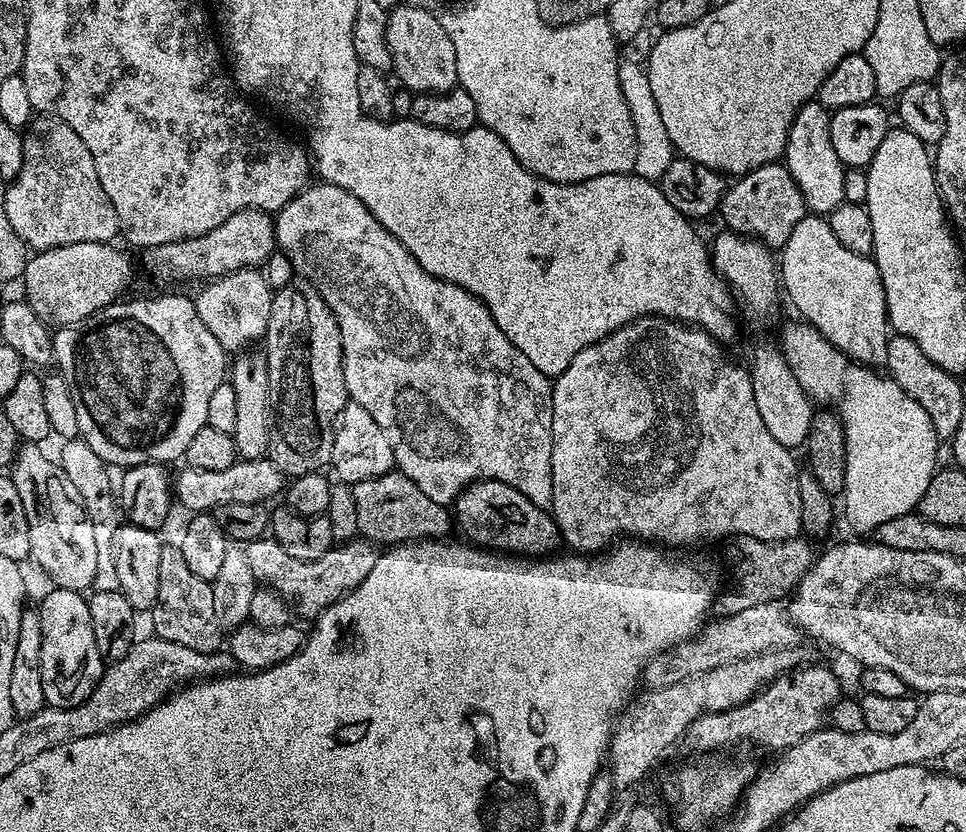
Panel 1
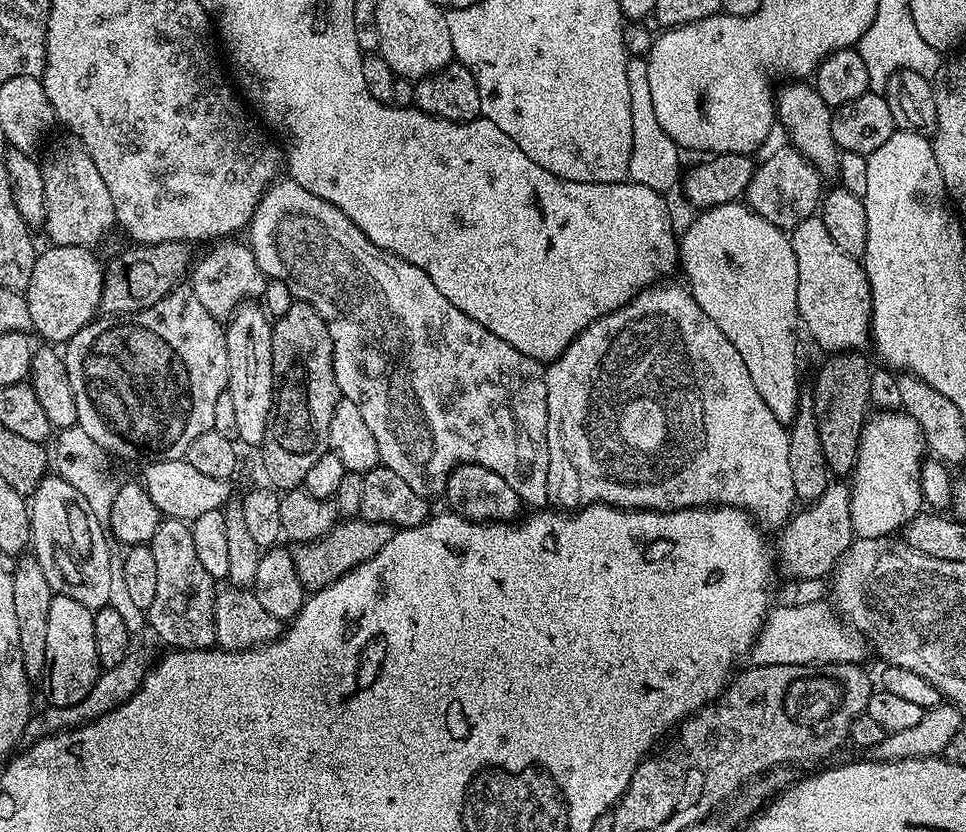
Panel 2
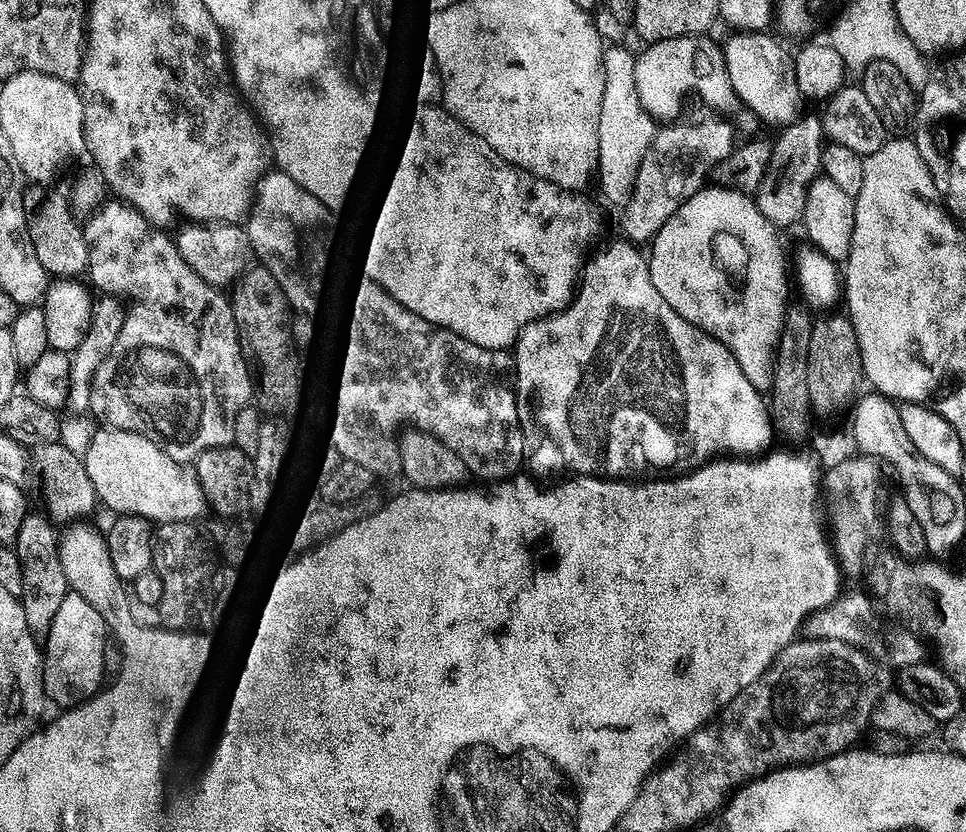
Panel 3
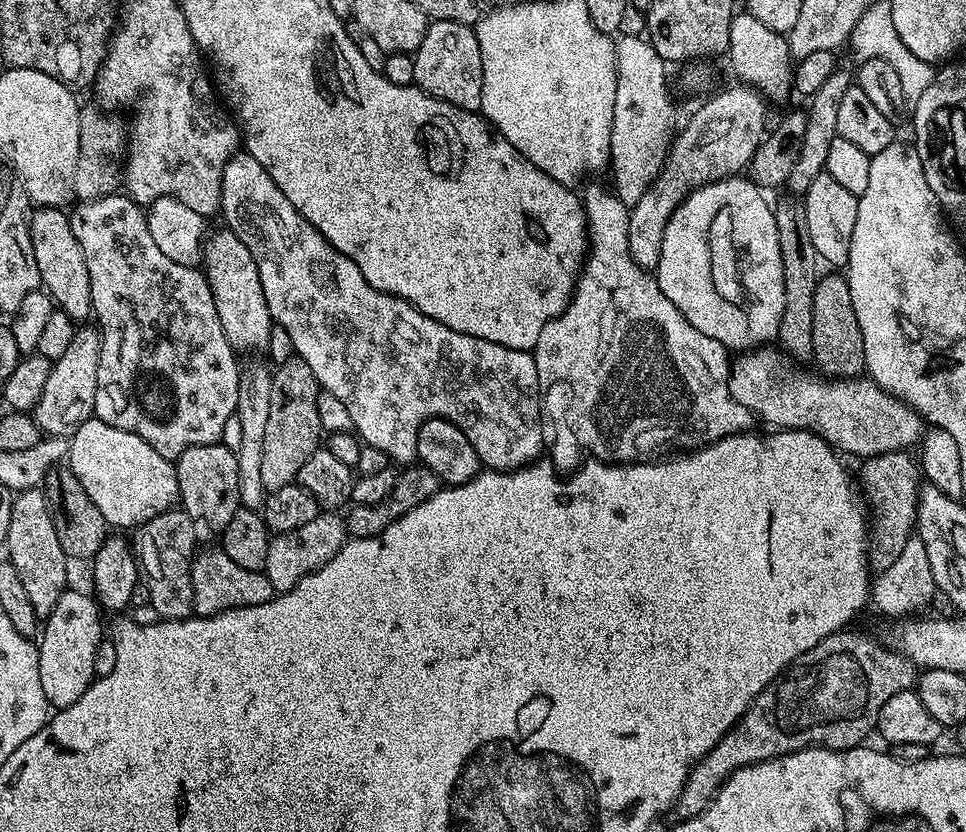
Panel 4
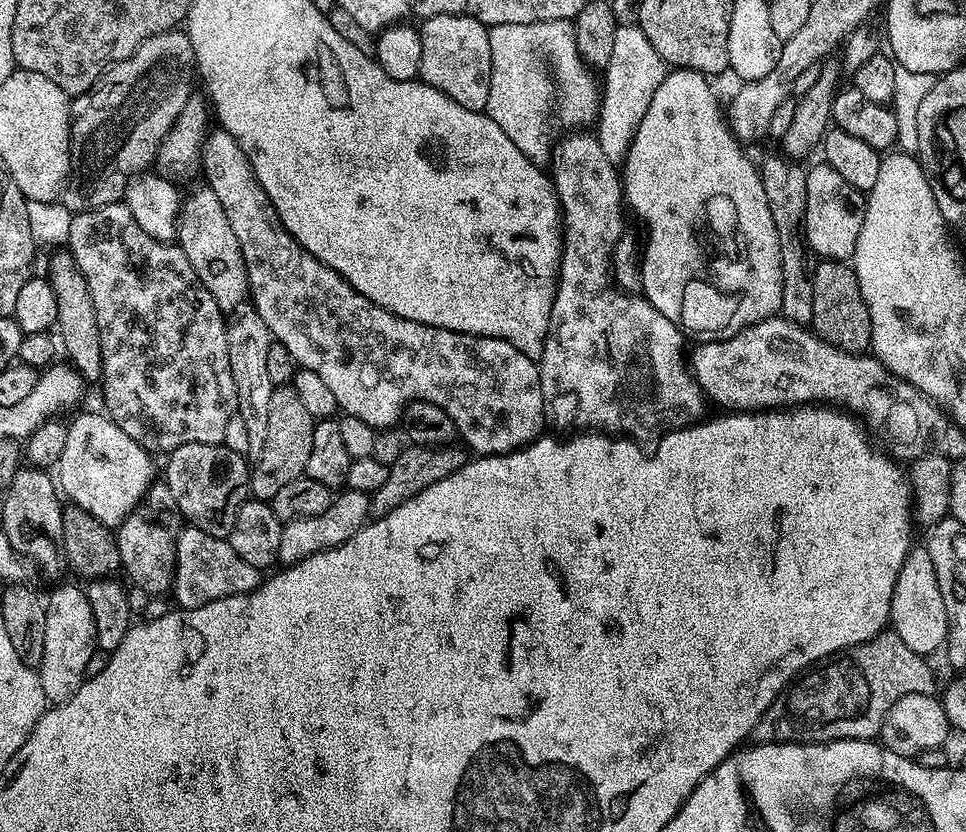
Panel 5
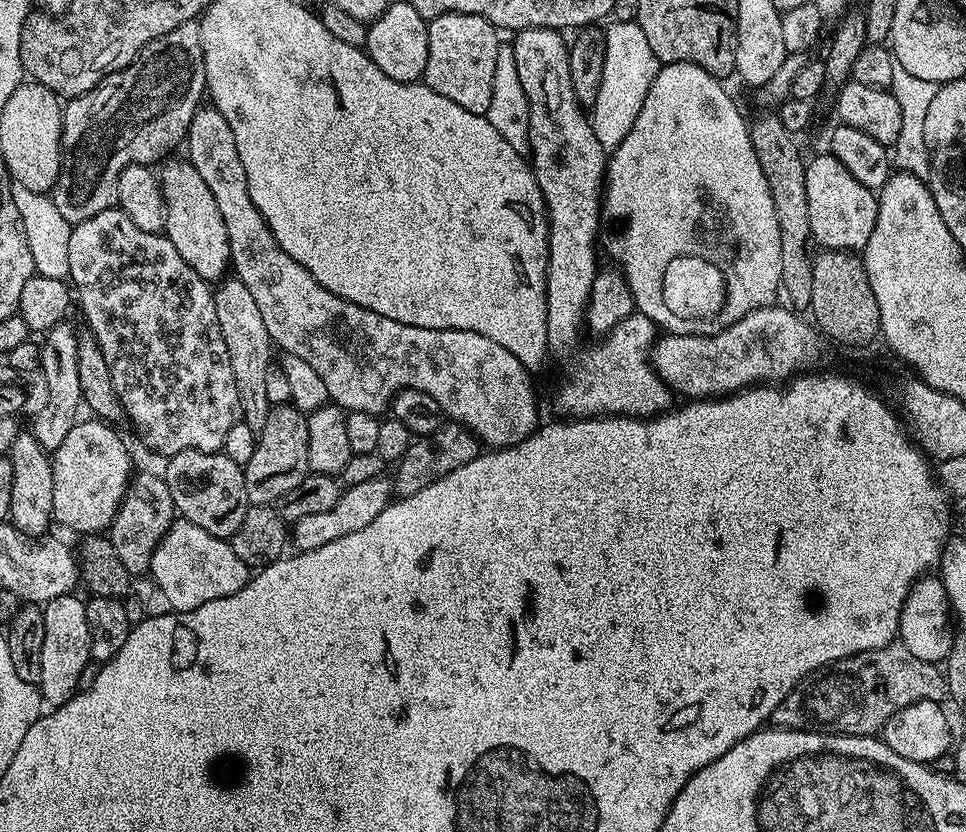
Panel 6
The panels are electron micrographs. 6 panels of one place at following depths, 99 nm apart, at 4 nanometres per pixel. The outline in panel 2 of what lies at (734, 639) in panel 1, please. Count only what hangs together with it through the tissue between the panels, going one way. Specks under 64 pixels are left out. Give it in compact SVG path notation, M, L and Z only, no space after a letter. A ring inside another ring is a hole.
M816 600L813 604L800 604L795 608L792 604L784 604L781 608L773 607L769 611L767 618L764 620L764 627L761 628L758 635L756 635L756 641L753 642L750 649L750 660L753 665L765 664L766 666L802 666L803 664L858 664L863 665L864 659L867 658L869 652L870 656L870 645L851 624L847 623L843 616L836 611L835 607L831 603Z

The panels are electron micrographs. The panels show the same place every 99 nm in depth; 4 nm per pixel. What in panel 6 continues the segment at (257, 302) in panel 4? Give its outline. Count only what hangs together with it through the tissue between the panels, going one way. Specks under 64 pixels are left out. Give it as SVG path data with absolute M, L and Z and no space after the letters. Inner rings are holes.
M168 158L159 165L158 183L160 193L164 196L163 235L182 254L190 267L209 284L221 281L229 271L232 263L230 238L226 234L226 222L214 202L214 194L206 187L206 182L198 175L198 170L187 158L172 160Z

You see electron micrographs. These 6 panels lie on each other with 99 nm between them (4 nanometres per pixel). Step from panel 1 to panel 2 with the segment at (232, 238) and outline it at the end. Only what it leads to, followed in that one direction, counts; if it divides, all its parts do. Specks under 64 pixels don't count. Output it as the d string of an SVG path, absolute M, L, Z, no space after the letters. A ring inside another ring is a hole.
M185 241L180 242L162 242L156 244L147 244L147 245L135 245L130 246L132 248L124 251L122 254L118 255L116 258L112 259L111 262L107 263L105 267L104 280L103 280L103 290L102 290L102 298L100 299L100 309L101 313L106 316L111 316L114 318L119 318L128 313L140 313L144 309L149 309L150 306L154 306L156 302L160 302L162 298L166 297L175 289L183 280L181 280L182 276L184 277L189 273L192 257L190 258L190 250L191 248Z

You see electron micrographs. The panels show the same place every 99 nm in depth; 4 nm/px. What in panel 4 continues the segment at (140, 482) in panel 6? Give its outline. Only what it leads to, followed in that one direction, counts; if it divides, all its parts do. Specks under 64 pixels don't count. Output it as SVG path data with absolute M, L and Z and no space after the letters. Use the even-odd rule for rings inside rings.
M169 510L150 518L131 533L130 543L142 573L142 582L149 588L150 605L156 609L160 620L187 620L193 615L192 558L198 551L196 528L198 529L197 521L193 520L187 512Z

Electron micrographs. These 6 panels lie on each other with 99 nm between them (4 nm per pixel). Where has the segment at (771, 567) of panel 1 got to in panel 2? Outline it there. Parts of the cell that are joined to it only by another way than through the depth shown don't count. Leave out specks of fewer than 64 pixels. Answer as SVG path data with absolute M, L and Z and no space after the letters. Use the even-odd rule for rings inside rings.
M832 482L817 501L801 507L783 525L778 548L778 568L796 580L816 580L819 576L827 577L849 548L852 546L854 533L850 522L850 500L852 489L847 483Z

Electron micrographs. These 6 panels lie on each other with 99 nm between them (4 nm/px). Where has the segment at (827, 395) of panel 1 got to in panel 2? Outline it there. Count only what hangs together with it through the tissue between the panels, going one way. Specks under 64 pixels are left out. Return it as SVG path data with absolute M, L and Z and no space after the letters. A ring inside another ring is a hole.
M880 410L864 421L856 471L850 477L850 522L853 533L859 539L891 537L921 512L924 495L920 485L920 471L925 456L922 430L907 412Z

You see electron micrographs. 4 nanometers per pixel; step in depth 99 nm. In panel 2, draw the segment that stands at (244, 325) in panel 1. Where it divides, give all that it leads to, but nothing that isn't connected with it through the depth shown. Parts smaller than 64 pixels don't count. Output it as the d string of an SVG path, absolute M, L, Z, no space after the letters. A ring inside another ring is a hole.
M224 238L213 243L209 247L212 249L190 268L190 286L194 294L198 294L198 302L202 302L202 306L206 306L206 310L210 310L210 314L221 322L227 321L241 304L255 301L264 294L264 271L258 266L247 243L236 242L235 239Z

